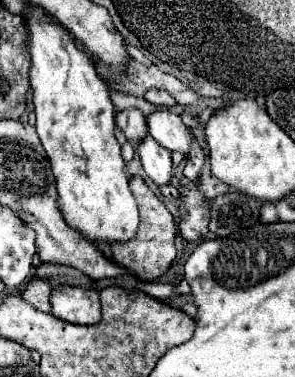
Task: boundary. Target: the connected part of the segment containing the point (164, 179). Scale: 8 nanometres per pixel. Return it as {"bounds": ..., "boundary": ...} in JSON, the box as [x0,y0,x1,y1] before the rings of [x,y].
{"bounds":[136,135,172,187],"boundary":[[[146,135],[138,145],[136,153],[140,157],[140,163],[146,171],[146,175],[160,187],[170,183],[172,175],[172,155],[168,149],[164,149],[154,137]]]}

